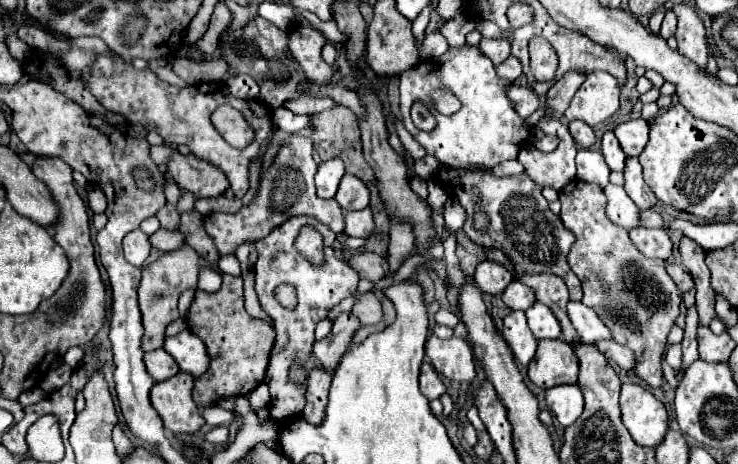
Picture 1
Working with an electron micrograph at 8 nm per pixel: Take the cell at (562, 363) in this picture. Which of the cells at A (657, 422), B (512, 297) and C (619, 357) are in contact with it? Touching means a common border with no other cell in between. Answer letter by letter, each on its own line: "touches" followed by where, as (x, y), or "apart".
A: apart
B: apart
C: apart

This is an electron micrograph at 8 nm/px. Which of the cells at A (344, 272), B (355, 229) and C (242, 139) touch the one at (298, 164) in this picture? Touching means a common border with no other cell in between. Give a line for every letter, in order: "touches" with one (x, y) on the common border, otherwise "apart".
A: touches (276, 226)
B: touches (344, 222)
C: apart

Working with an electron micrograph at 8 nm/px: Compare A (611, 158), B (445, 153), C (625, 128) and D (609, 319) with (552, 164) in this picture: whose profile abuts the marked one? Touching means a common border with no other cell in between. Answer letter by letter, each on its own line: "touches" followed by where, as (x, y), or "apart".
A: apart
B: touches (519, 150)
C: apart
D: touches (566, 185)

